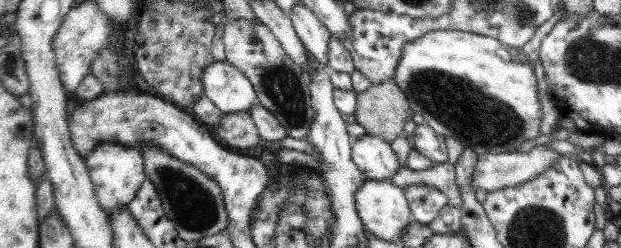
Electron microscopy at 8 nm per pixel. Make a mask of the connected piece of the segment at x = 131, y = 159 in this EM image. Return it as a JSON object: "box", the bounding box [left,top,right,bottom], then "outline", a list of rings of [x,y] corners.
{"box":[84,141,146,211],"outline":[[[101,141],[96,143],[84,160],[94,185],[95,196],[103,211],[128,207],[133,195],[137,193],[139,185],[146,180],[140,151],[137,147],[123,142]]]}

